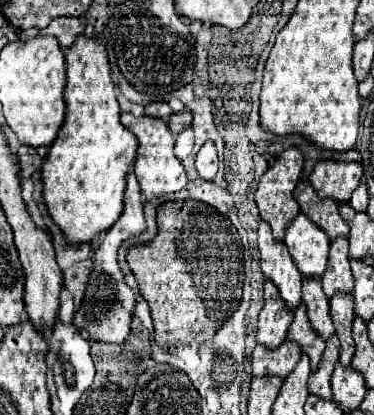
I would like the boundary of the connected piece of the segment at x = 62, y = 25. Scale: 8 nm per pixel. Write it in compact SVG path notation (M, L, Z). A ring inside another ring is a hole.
M56 17L46 29L44 29L44 35L56 35L60 37L60 45L62 49L66 51L78 35L84 33L84 23L80 19L74 19L74 17Z

